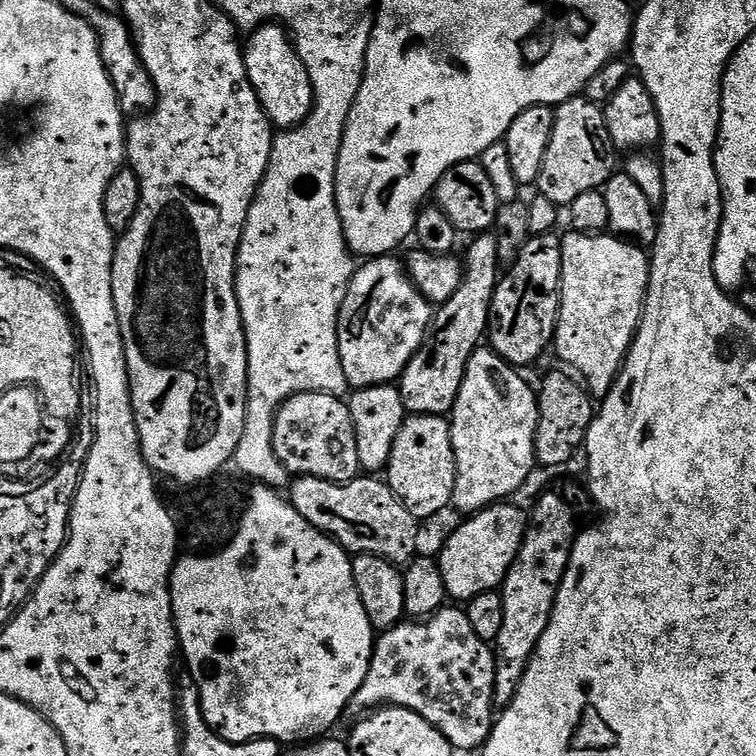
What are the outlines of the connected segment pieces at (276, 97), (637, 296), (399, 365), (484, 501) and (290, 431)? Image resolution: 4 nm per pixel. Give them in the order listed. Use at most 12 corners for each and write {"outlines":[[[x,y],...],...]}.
{"outlines":[[[279,23],[243,45],[246,74],[277,129],[312,112],[310,74]],[[616,234],[562,246],[561,365],[612,389],[644,313],[650,256]],[[395,255],[355,269],[336,333],[353,389],[399,381],[433,305]],[[488,346],[450,413],[451,507],[512,498],[538,468],[537,393]],[[303,392],[278,411],[274,454],[293,477],[361,475],[347,403]]]}

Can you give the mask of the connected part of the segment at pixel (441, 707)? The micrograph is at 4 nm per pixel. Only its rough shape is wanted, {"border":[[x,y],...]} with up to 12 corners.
{"border":[[463,607],[375,637],[346,712],[426,718],[453,749],[492,732],[493,645]]}

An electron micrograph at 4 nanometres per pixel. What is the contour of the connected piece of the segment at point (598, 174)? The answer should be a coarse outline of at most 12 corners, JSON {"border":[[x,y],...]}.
{"border":[[601,105],[555,109],[535,187],[559,206],[603,189],[618,149]]}

